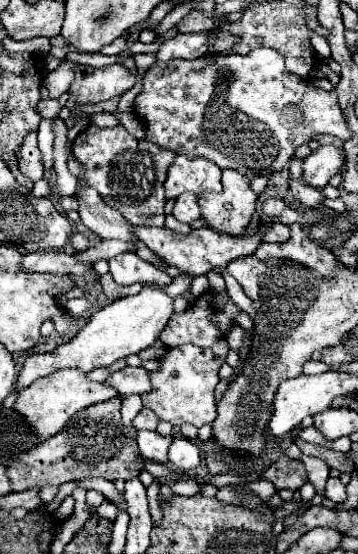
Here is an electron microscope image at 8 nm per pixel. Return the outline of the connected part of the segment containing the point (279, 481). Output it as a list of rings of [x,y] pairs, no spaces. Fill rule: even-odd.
[[[280,455],[274,465],[270,465],[268,469],[262,471],[262,477],[272,481],[276,491],[280,491],[280,489],[298,491],[308,481],[308,471],[302,461]]]

